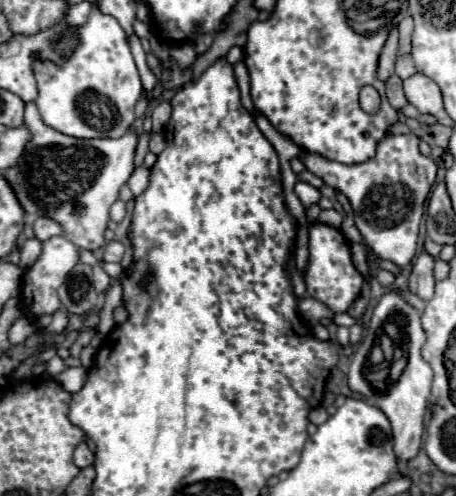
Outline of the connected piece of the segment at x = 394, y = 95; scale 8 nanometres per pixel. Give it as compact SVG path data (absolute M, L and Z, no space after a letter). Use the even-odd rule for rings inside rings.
M391 76L387 82L385 82L385 88L387 88L387 100L393 108L401 110L405 104L407 104L407 98L403 94L403 82L399 76Z

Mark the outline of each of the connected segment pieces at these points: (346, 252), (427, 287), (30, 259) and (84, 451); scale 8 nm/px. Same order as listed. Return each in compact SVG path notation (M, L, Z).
M313 222L309 226L309 260L303 278L307 294L329 306L329 310L333 312L347 312L349 306L359 298L363 288L363 276L351 260L351 246L341 230L319 222Z
M425 252L419 254L419 258L413 264L413 272L409 276L409 290L417 294L421 300L431 300L435 290L435 278L433 278L433 258Z
M37 238L25 240L25 244L23 244L23 248L21 248L21 260L19 260L19 266L21 266L23 270L29 268L29 266L37 260L39 252L41 252L41 242L39 242Z
M87 442L77 444L77 448L75 448L75 452L73 452L73 462L75 462L75 466L79 466L79 468L85 468L85 466L91 466L91 464L93 464L93 452L91 452L91 448L87 446Z

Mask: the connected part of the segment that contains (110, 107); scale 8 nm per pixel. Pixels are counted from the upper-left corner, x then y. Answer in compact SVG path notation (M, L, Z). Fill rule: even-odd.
M93 8L89 12L89 20L79 26L79 44L69 56L69 60L65 60L63 64L55 64L51 60L35 60L33 74L39 90L35 104L41 114L41 120L57 132L63 132L73 138L119 138L135 122L133 110L137 100L141 98L141 78L129 50L127 34L117 24L117 20L113 20L113 16L105 16L99 8Z

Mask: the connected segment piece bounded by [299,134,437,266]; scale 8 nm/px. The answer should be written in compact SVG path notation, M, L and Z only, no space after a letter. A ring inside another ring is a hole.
M385 134L377 142L375 156L359 164L341 164L307 150L299 156L309 172L331 188L339 188L349 198L355 212L355 226L367 246L381 260L391 260L399 266L407 266L417 252L423 204L437 174L435 162L429 156L423 156L417 144L419 138L415 134Z

